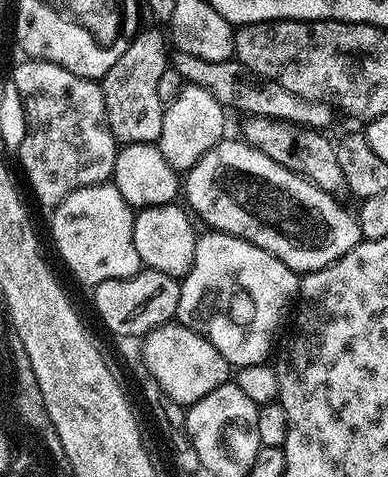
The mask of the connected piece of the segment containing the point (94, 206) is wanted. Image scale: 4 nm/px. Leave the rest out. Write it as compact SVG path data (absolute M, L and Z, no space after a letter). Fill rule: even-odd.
M91 184L74 190L51 212L56 252L78 283L95 286L114 278L130 278L141 271L138 250L134 250L134 209L118 194L115 184Z

